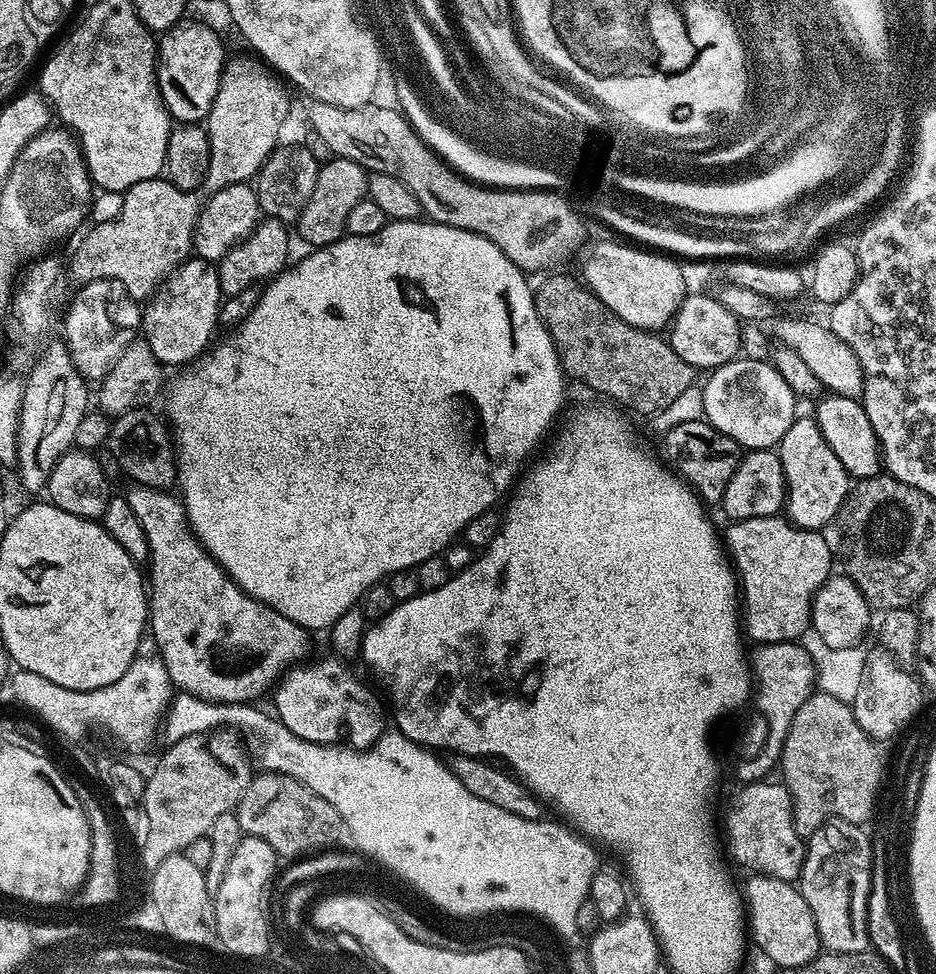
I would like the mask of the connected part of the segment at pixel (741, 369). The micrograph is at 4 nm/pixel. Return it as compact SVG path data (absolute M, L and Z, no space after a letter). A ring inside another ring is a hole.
M737 358L721 368L711 369L707 376L703 419L722 430L722 434L734 438L741 449L775 449L798 415L798 398L776 367L768 360Z

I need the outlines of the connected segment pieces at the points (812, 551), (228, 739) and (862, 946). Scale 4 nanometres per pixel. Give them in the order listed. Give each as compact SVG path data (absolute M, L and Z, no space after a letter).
M783 515L746 518L727 526L728 533L723 533L722 540L736 569L747 639L756 644L799 641L812 623L814 594L834 572L832 548L825 533L799 528Z
M217 730L173 740L167 745L164 757L157 762L156 769L147 775L140 805L144 822L138 836L138 854L147 871L156 869L158 862L162 862L162 858L166 858L170 853L183 852L186 846L190 846L190 842L194 842L194 838L209 835L213 831L211 828L215 826L216 819L227 812L229 815L235 809L245 786L251 782L254 775L245 745L240 745L235 738L237 739L231 731Z
M827 820L807 837L804 865L798 881L802 898L814 914L820 943L827 951L854 954L869 951L867 900L871 890L872 843L859 824Z

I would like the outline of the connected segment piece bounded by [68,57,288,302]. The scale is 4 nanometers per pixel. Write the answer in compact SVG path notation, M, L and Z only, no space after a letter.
M253 57L250 58L229 59L225 63L218 94L215 95L210 114L204 121L210 142L210 166L207 167L206 178L200 186L192 191L182 191L162 176L146 179L132 186L123 193L124 200L118 217L110 222L93 223L75 248L70 262L68 261L70 280L72 278L80 286L100 279L113 280L123 287L128 297L142 302L189 259L195 245L197 222L207 202L218 194L218 190L247 183L255 177L265 158L277 147L278 136L288 114L288 98L280 86L281 81L265 65Z

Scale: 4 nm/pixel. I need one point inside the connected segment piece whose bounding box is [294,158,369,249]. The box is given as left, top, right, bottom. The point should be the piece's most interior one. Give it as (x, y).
(341, 184)

